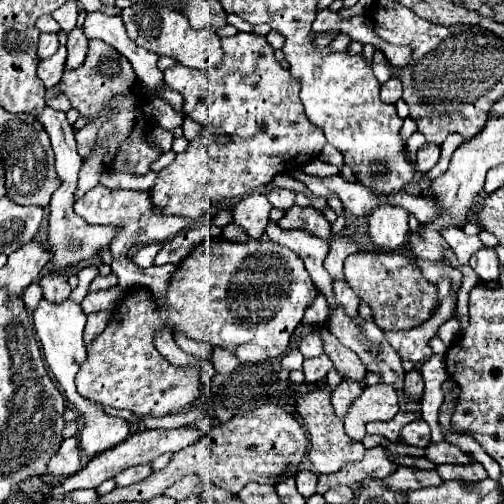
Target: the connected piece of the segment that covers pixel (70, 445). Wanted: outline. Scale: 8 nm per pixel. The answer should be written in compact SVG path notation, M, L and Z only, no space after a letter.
M66 438L58 452L50 458L48 464L48 472L52 476L60 476L60 478L68 478L74 472L78 472L82 468L80 464L80 448L78 448L78 440L76 438Z

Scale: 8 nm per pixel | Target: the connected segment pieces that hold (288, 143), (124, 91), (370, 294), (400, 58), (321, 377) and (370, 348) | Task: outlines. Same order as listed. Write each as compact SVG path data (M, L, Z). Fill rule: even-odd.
M238 32L232 38L221 38L224 60L222 64L208 68L208 70L194 70L182 64L168 68L164 72L164 82L182 94L184 98L184 112L192 120L200 122L204 130L196 140L190 142L186 152L176 154L176 160L160 170L158 180L152 188L152 204L162 208L162 214L178 214L178 216L198 216L208 210L208 202L234 198L234 196L248 196L258 186L266 184L274 174L294 172L300 170L302 164L316 158L326 144L322 136L322 128L314 128L310 120L304 116L300 94L300 80L290 74L274 58L274 48L266 42L266 38L258 34ZM216 132L226 132L232 136L232 144L226 148L218 148L212 140Z
M90 40L90 50L82 68L66 70L58 86L62 88L62 92L66 92L70 106L78 110L80 116L88 118L88 122L94 122L112 110L116 112L98 128L96 138L96 144L106 142L104 164L108 170L128 172L132 176L142 176L150 172L150 164L160 158L162 150L146 140L146 130L150 128L152 120L144 112L146 100L136 92L134 70L122 54L106 46L102 40Z
M356 252L346 258L344 276L350 288L354 288L354 292L360 296L360 300L368 302L374 322L382 328L390 328L386 324L392 324L392 330L416 328L430 318L438 300L436 284L428 282L422 276L420 268L402 252Z
M388 44L388 48L384 52L386 52L386 58L390 60L390 64L394 64L394 66L404 66L410 60L410 54L412 54L410 48L392 46L392 44Z
M326 354L318 356L318 358L310 358L310 360L304 360L304 378L308 384L320 384L326 380L326 374L328 370L332 368L330 364L330 358Z
M334 308L334 316L330 318L330 332L340 340L340 344L344 344L346 348L354 350L360 360L366 364L368 372L376 372L382 376L382 380L386 384L394 384L396 390L398 390L398 400L400 400L400 412L420 412L420 402L414 402L414 400L406 400L402 396L402 384L404 384L404 370L402 370L402 360L400 356L394 352L394 348L390 348L390 344L386 342L386 338L382 336L382 330L376 326L376 328L370 328L370 324L362 324L360 320L352 320L348 318L342 308Z

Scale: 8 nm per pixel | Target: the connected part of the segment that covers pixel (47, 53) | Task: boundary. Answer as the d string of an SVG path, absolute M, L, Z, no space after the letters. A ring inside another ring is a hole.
M40 34L40 42L38 42L38 58L46 60L50 58L56 50L58 50L58 36L56 34Z

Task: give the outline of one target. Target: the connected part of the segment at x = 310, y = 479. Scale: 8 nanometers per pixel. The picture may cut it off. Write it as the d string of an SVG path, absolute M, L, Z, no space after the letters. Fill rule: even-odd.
M302 470L296 474L296 486L298 486L298 492L304 496L304 498L310 498L314 492L316 492L316 480L318 476L310 470Z

